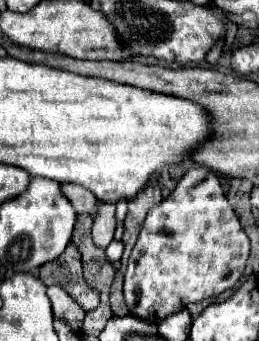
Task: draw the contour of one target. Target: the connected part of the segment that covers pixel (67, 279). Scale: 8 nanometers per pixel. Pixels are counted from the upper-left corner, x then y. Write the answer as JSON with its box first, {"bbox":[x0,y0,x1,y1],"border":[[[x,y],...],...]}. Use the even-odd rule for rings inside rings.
{"bbox":[40,244,98,312],"border":[[[70,244],[56,262],[50,262],[48,266],[40,268],[40,280],[46,286],[60,286],[64,288],[86,312],[94,310],[98,306],[98,294],[96,290],[88,288],[88,284],[82,278],[82,264],[80,264],[80,252]]]}

